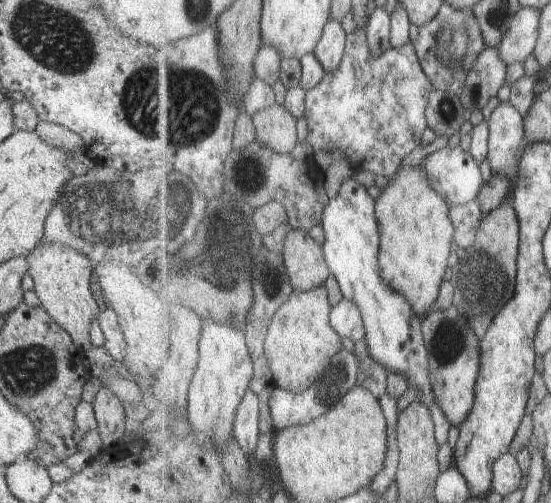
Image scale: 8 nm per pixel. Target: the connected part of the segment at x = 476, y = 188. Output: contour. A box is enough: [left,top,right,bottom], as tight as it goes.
[423,148,484,206]

